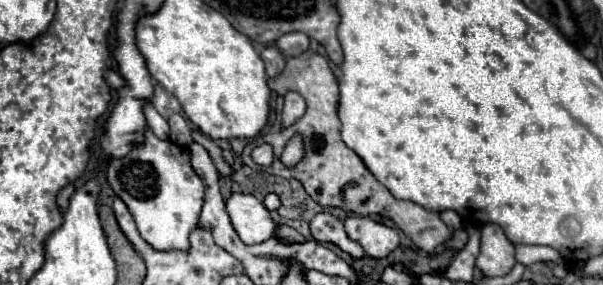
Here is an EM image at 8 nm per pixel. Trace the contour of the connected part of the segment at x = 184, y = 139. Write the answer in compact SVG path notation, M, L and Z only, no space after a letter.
M174 113L170 119L170 139L174 139L174 143L182 145L182 147L188 147L192 143L192 135L190 135L190 129L184 121L184 117L180 113Z

